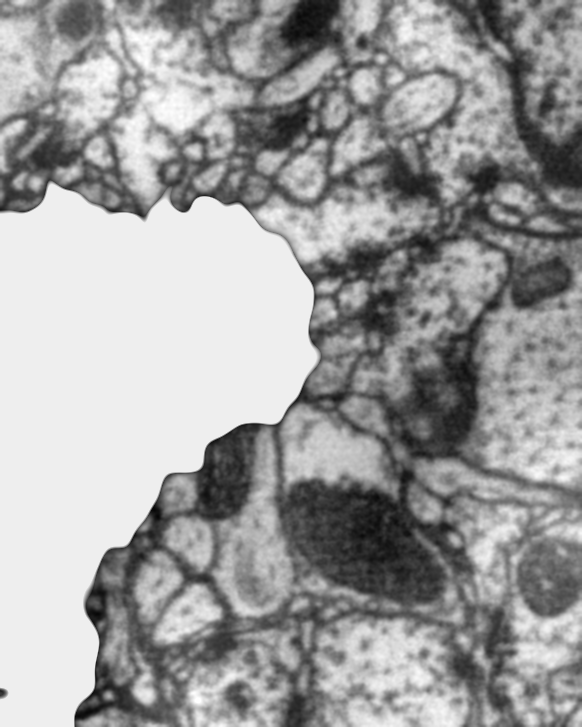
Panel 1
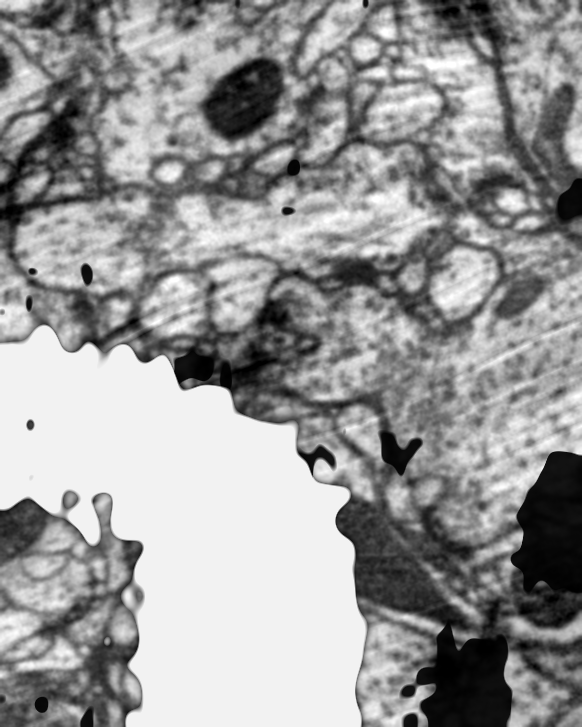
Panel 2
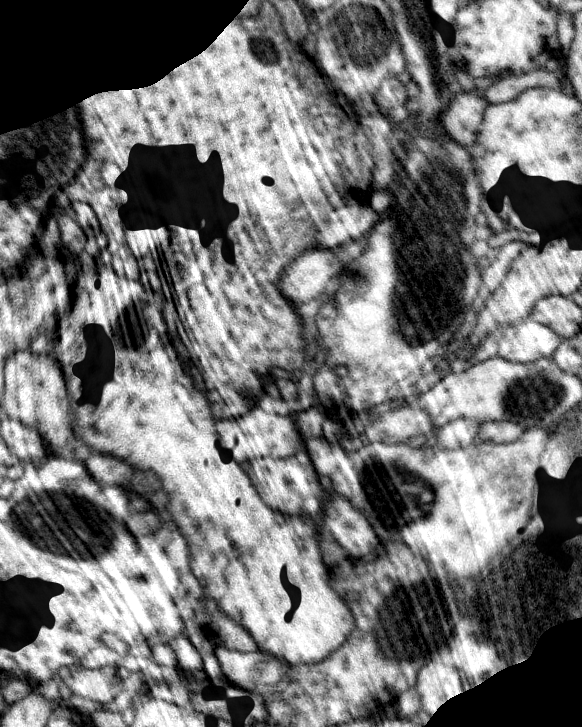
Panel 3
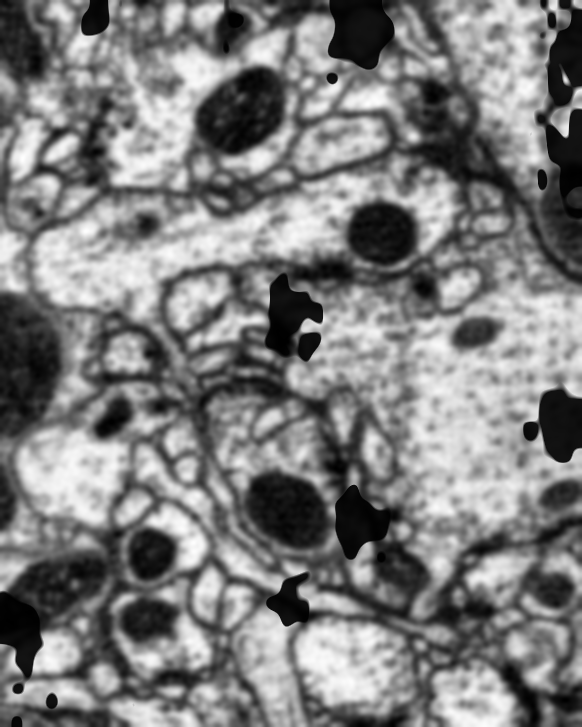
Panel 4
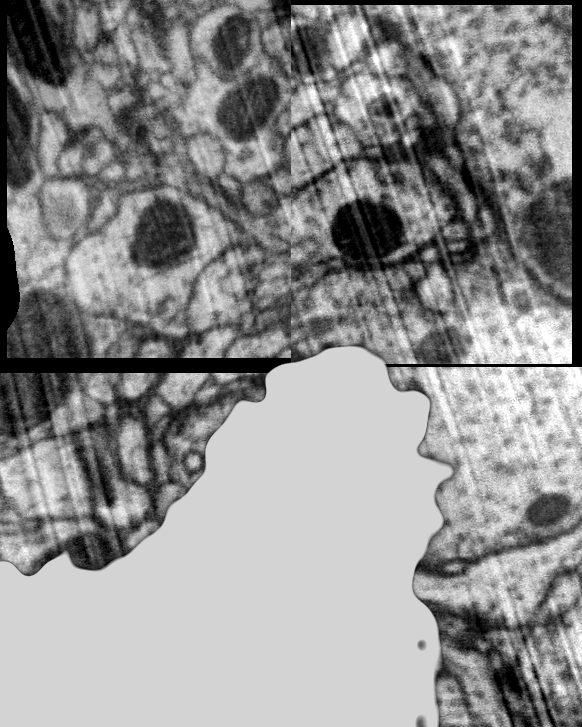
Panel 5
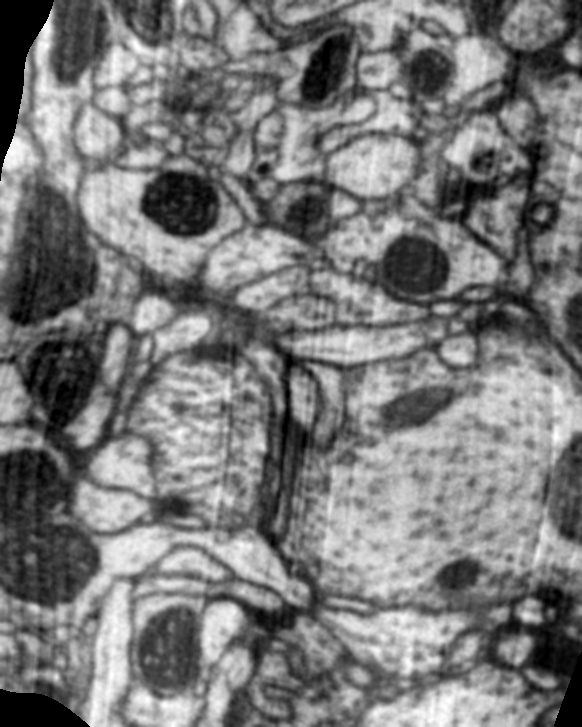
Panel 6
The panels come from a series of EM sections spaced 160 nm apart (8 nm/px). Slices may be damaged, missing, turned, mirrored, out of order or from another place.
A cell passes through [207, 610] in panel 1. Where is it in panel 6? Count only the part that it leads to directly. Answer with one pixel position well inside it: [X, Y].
[193, 561]

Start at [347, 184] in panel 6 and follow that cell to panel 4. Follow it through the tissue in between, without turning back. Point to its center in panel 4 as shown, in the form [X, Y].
[337, 142]

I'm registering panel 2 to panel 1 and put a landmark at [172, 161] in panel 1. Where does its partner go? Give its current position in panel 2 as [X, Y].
[172, 157]

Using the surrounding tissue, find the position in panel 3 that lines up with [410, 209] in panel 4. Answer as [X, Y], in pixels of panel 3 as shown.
[105, 312]

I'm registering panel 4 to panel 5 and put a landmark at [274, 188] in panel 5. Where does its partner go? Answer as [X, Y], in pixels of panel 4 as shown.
[265, 194]

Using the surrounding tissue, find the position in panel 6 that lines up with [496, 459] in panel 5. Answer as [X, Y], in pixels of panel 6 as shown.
[447, 511]

